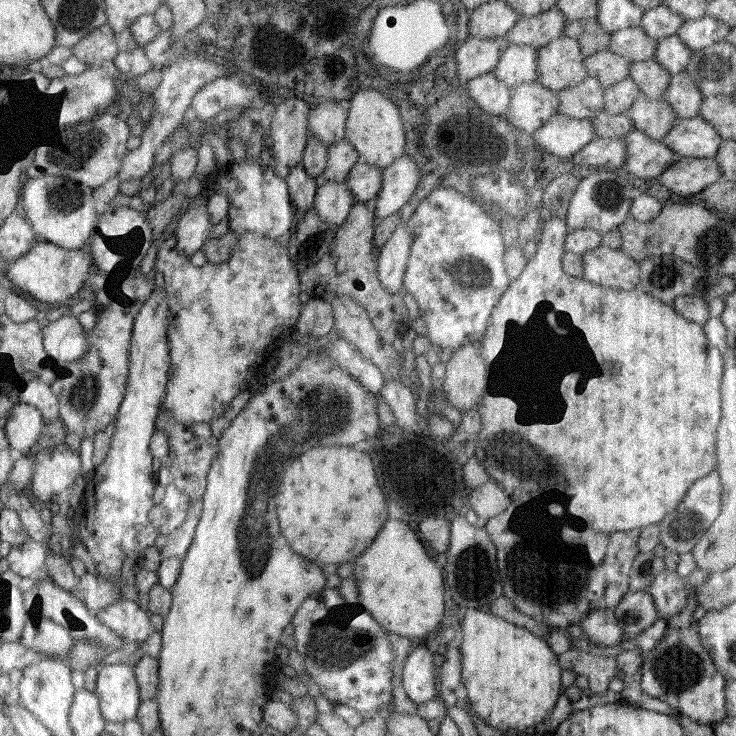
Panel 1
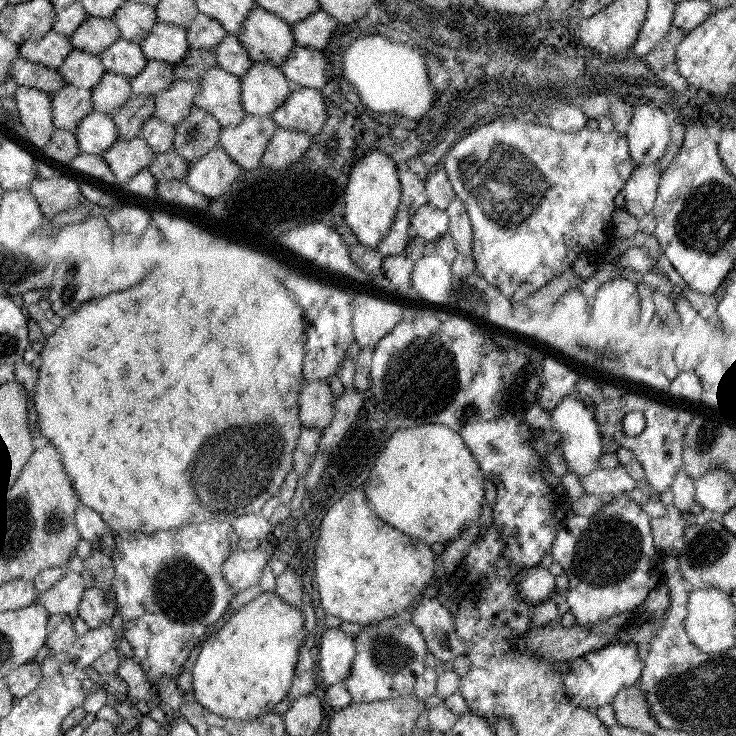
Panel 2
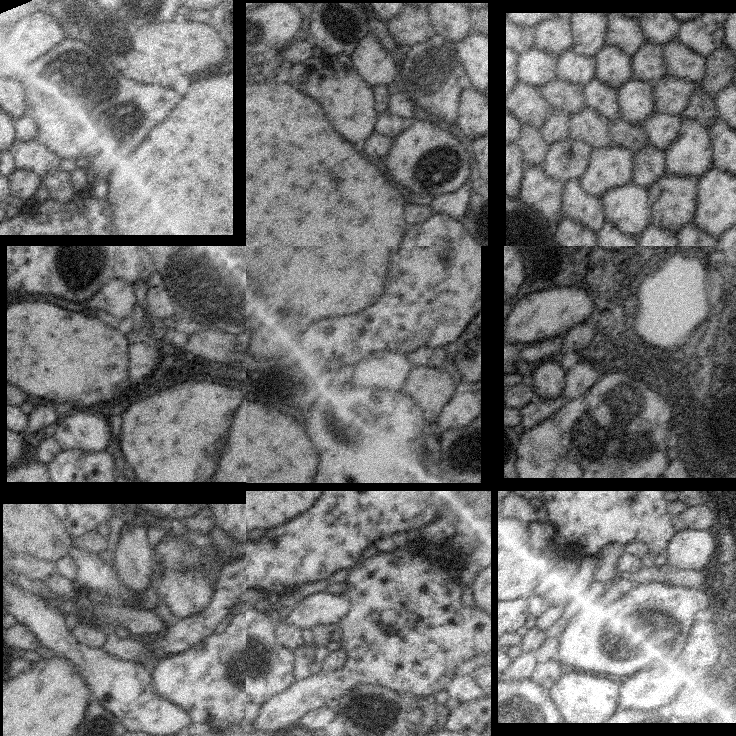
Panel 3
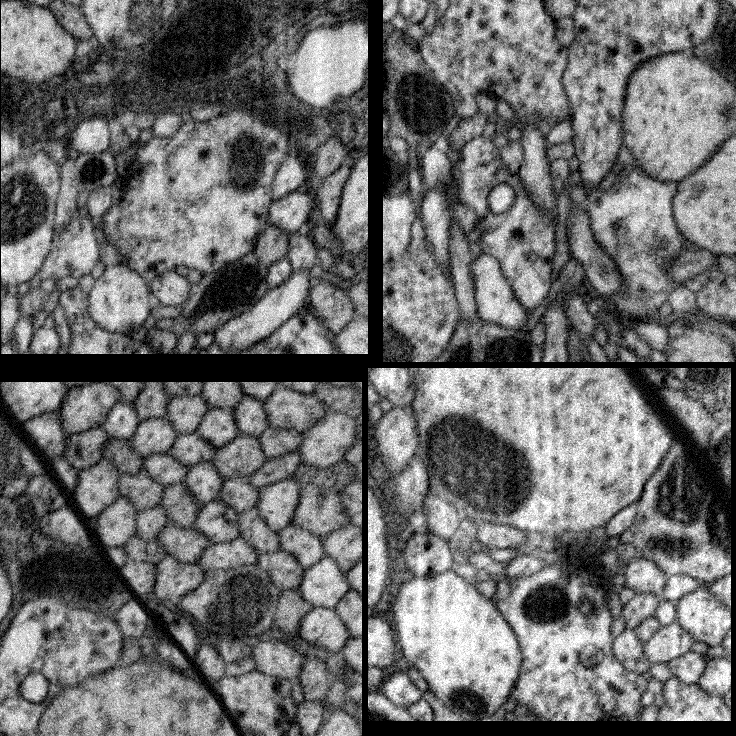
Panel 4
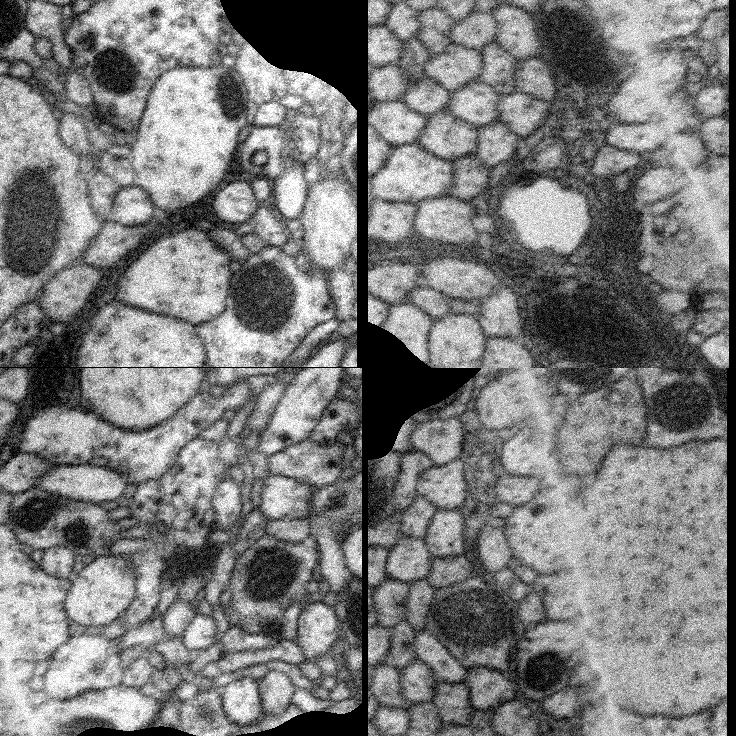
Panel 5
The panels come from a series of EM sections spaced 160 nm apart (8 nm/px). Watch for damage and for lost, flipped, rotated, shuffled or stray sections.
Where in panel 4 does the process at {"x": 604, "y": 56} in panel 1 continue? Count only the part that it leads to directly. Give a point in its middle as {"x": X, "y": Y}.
{"x": 144, "y": 493}

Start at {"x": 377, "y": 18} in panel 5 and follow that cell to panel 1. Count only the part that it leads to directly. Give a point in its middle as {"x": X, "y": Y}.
{"x": 660, "y": 23}

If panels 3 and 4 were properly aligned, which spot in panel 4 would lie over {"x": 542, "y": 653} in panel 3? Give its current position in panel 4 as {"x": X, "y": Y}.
{"x": 28, "y": 285}

